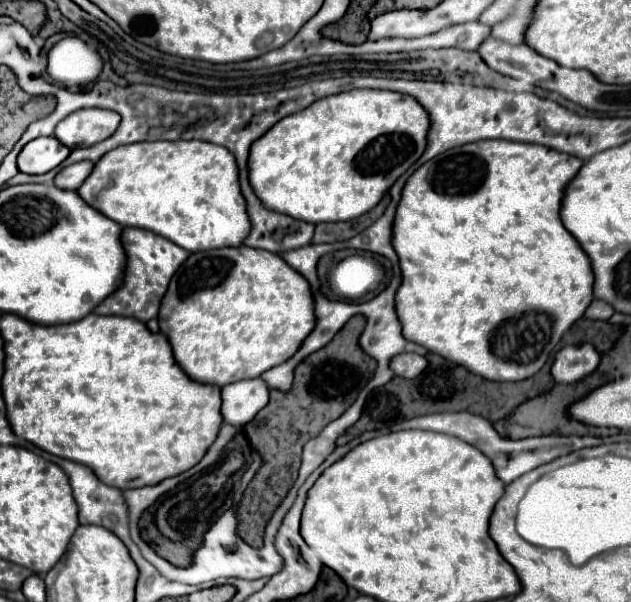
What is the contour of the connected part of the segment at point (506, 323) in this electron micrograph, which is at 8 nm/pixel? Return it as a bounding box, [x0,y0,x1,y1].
[391,139,593,381]

